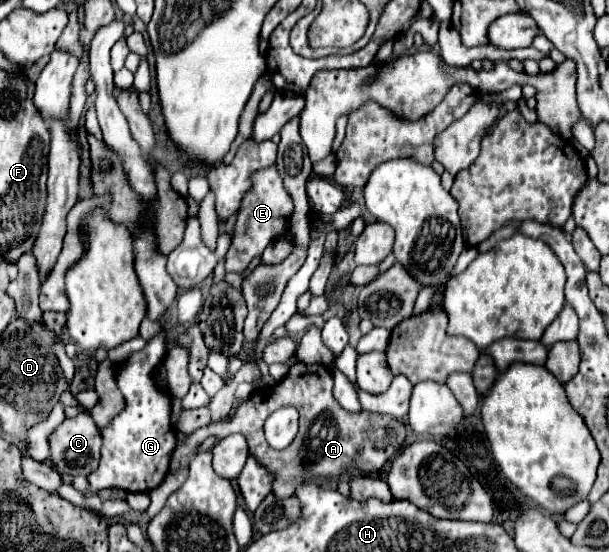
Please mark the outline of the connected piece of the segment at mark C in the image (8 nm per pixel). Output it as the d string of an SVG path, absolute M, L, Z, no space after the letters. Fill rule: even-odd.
M88 413L64 419L50 435L50 463L58 473L88 475L100 461L100 429Z

